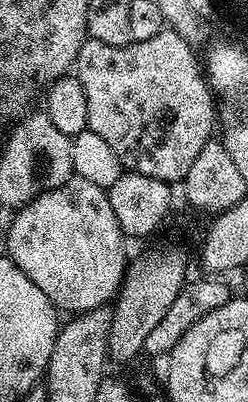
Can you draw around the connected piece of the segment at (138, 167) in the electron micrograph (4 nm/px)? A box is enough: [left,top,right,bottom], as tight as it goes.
[75,29,215,185]

